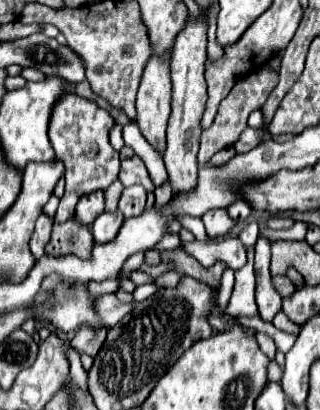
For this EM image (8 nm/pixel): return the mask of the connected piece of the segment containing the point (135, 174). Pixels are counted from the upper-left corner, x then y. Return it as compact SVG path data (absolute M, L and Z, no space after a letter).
M132 156L128 160L122 162L122 170L118 180L122 182L122 186L132 186L132 184L140 184L144 186L148 192L152 192L152 180L148 176L148 170L144 166L144 162L138 156Z

